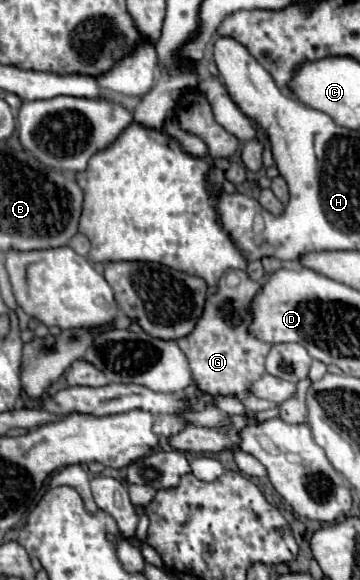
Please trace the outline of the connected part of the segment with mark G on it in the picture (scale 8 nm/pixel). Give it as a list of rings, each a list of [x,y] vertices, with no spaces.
[[[230,269],[220,279],[218,291],[208,297],[204,313],[202,313],[200,321],[196,323],[192,337],[184,337],[184,341],[178,341],[180,349],[184,349],[184,355],[188,357],[192,375],[196,377],[198,387],[202,391],[224,393],[224,395],[238,393],[238,399],[250,411],[266,411],[266,409],[276,407],[276,403],[272,403],[272,401],[264,401],[264,399],[246,395],[246,387],[266,373],[264,359],[270,349],[268,343],[248,335],[250,301],[258,289],[260,289],[260,285],[250,281],[246,271]]]

